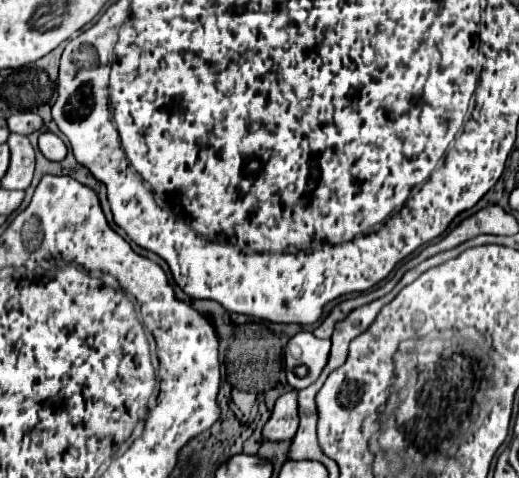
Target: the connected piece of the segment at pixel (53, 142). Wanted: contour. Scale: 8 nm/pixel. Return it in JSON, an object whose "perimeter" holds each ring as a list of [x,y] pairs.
{"perimeter":[[[45,132],[39,136],[39,148],[45,154],[45,158],[49,158],[53,162],[61,162],[67,156],[67,146],[53,132]]]}

